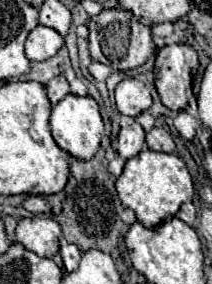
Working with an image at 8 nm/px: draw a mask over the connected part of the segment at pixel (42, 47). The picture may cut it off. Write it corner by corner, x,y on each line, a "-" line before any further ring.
37,25
25,41
25,55
31,61
45,61
53,57
61,45
63,45
63,37
55,29

